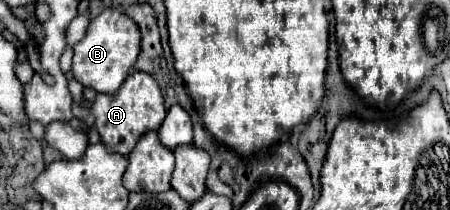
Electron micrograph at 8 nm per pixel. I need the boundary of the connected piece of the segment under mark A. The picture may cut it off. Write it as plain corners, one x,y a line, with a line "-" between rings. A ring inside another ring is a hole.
131,71
131,75
115,93
99,93
93,105
95,127
103,143
121,155
129,155
129,151
133,151
137,139
145,131
157,131
165,115
167,115
167,107
165,107
163,91
155,81
155,77
145,71

